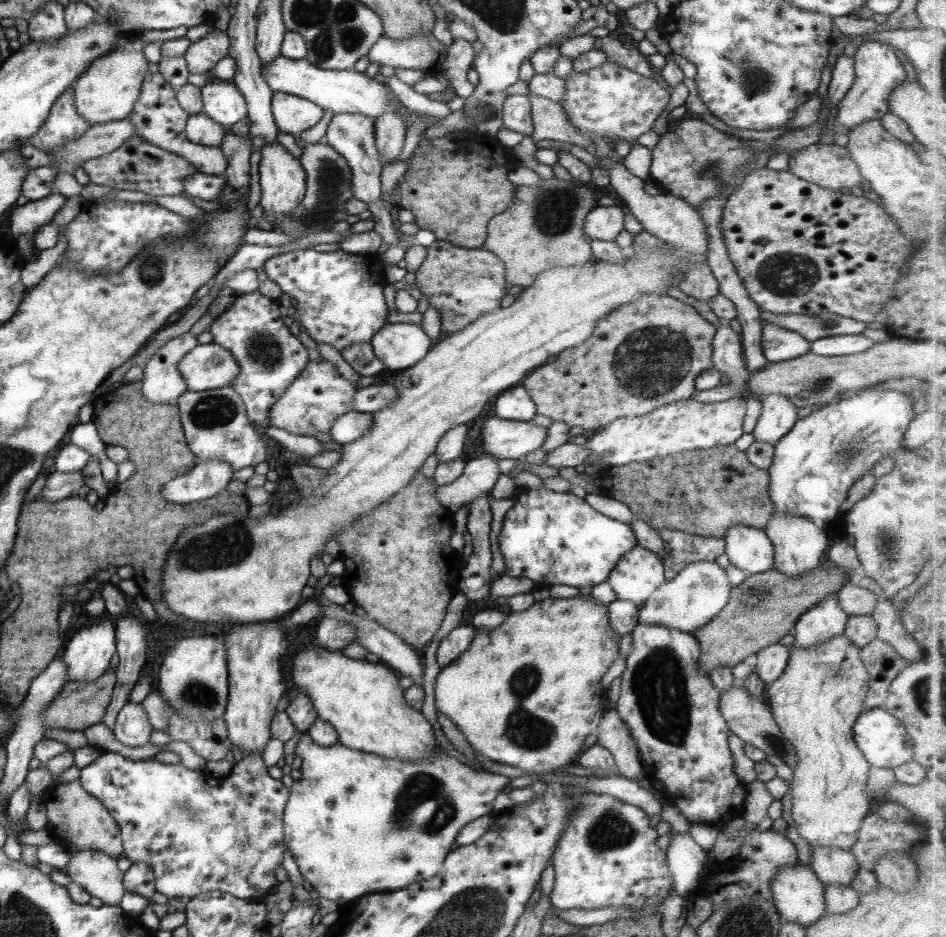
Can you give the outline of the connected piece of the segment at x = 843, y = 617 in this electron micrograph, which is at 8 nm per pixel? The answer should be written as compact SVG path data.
M837 592L828 593L797 617L791 631L793 647L809 648L844 631L848 614L838 605Z

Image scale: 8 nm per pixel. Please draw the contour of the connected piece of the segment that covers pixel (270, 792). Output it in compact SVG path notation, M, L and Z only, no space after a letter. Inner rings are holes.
M103 752L96 760L87 764L84 768L77 770L77 778L81 784L81 788L90 796L97 799L99 803L106 809L106 812L117 823L120 830L122 842L122 855L130 860L131 864L145 864L151 868L153 872L153 880L156 892L169 898L193 898L198 894L212 891L225 892L241 900L261 903L270 894L272 886L275 886L275 869L281 866L281 856L283 856L283 831L281 818L283 818L283 808L288 798L288 789L283 786L280 780L273 780L267 774L267 768L262 762L259 755L245 755L226 776L212 778L206 771L187 770L181 763L178 764L162 764L156 762L153 758L144 761L133 762L125 759L124 756L112 752Z

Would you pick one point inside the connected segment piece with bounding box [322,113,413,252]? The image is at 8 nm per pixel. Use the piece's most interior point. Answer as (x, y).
(351, 135)

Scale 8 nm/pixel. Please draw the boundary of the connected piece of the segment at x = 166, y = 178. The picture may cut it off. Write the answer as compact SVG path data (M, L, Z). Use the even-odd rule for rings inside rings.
M133 135L113 152L86 160L81 167L93 184L115 190L139 190L149 196L178 195L184 192L184 178L196 173L195 167L186 158L165 152L137 135Z

